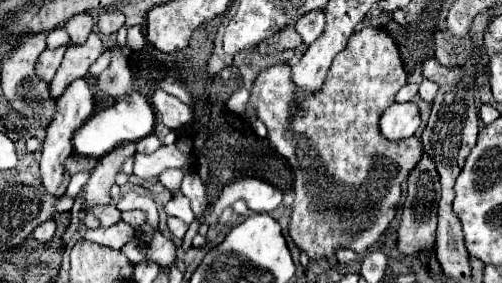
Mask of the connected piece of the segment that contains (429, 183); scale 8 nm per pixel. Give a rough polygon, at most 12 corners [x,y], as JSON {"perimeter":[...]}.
{"perimeter":[[423,154],[407,178],[399,250],[435,244],[435,160]]}

